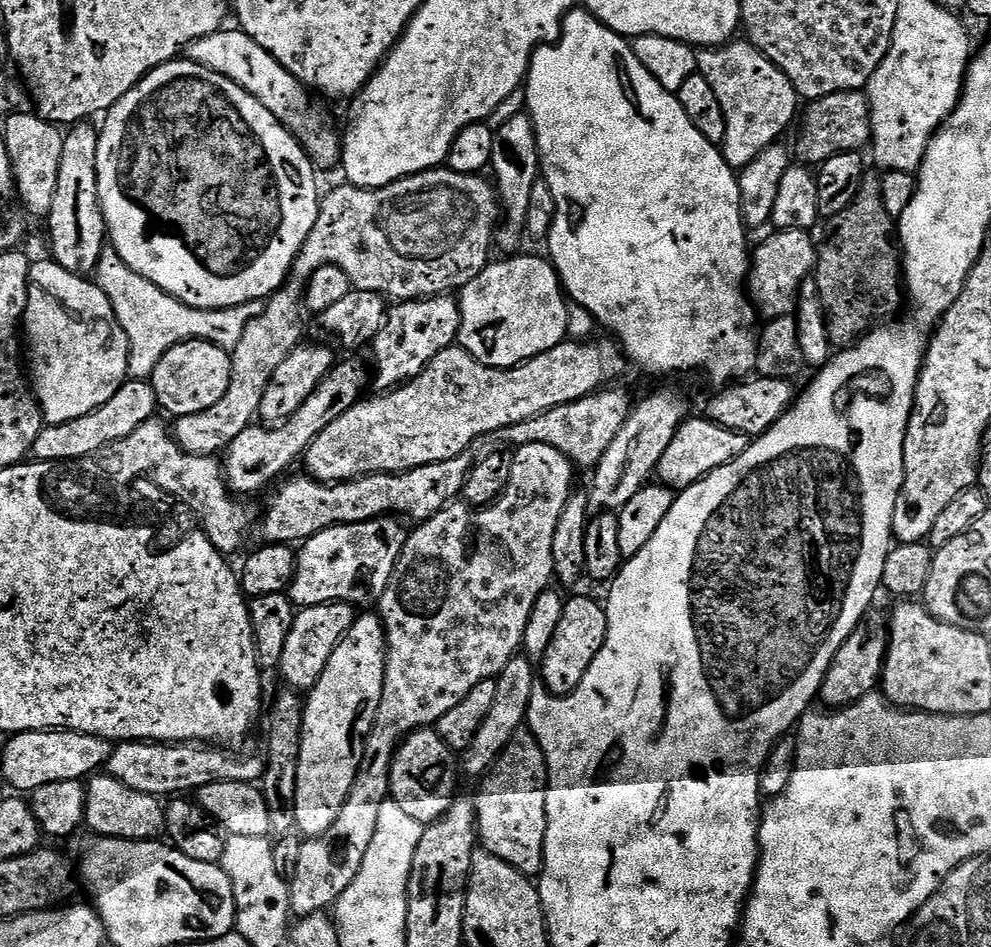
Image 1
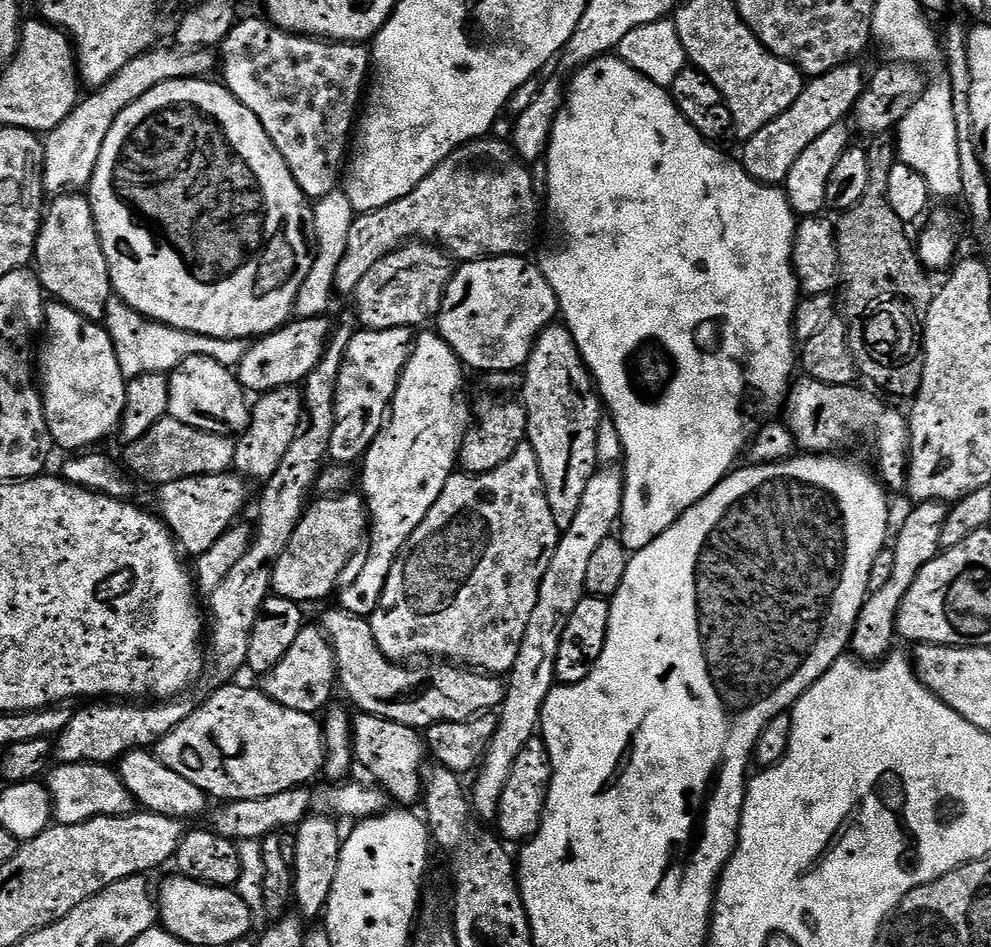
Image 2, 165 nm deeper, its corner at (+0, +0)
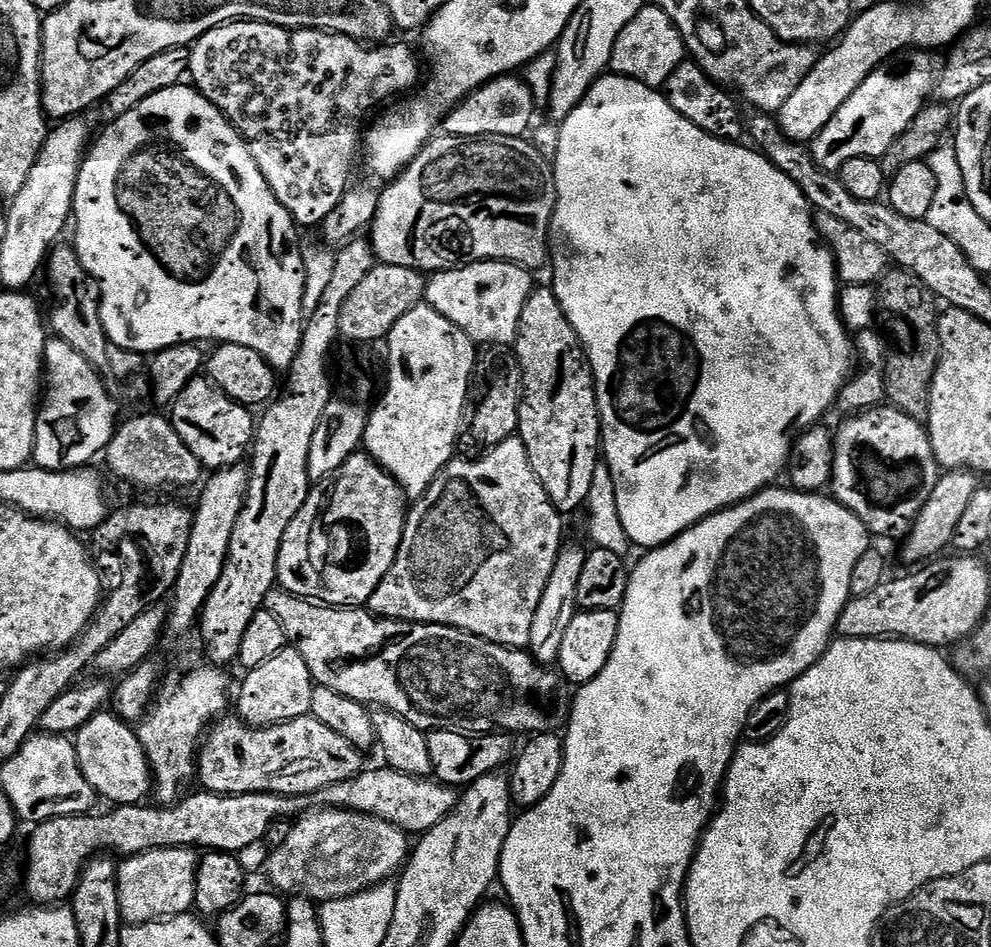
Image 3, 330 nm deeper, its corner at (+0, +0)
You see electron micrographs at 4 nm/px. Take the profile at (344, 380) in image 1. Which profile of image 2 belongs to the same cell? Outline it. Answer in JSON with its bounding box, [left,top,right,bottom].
[155,471,248,558]

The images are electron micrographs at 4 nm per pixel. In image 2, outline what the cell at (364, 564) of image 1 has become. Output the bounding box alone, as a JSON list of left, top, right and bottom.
[338,331,470,617]

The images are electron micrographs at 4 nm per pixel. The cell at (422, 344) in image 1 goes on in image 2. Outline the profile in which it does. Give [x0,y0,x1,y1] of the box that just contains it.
[328,328,413,466]

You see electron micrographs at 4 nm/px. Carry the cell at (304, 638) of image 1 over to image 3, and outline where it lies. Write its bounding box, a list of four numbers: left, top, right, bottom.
[234,647,318,728]

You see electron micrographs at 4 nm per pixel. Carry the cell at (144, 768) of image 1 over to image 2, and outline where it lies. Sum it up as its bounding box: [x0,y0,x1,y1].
[154,682,324,802]

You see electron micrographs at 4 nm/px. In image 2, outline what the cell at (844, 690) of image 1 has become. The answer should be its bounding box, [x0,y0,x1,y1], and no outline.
[851,500,949,665]

